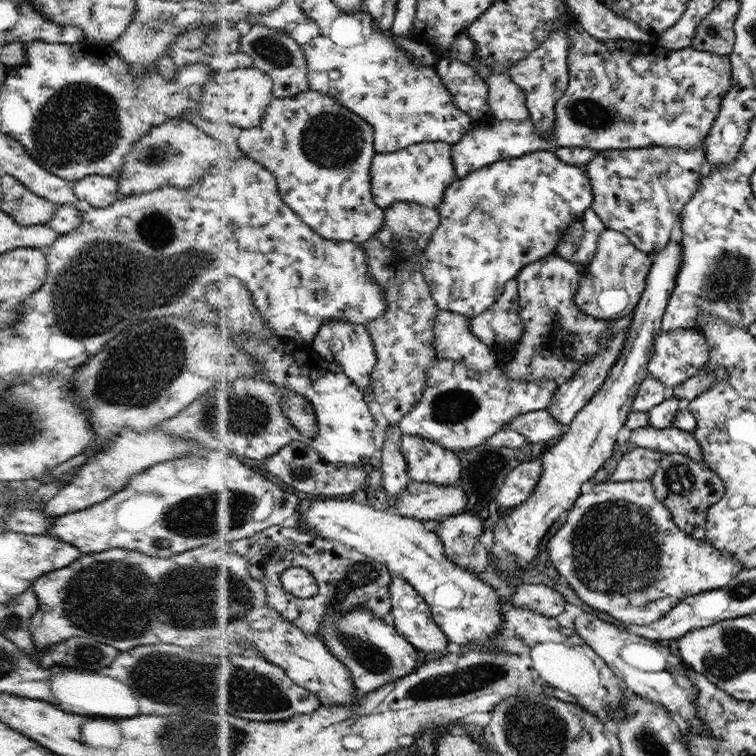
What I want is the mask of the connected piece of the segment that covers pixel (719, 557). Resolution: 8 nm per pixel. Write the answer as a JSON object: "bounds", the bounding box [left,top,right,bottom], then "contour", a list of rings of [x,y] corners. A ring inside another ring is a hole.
{"bounds":[547,480,745,626],"contour":[[[608,480],[589,485],[568,515],[566,524],[547,543],[549,560],[584,604],[610,614],[624,625],[642,626],[656,622],[686,597],[724,587],[745,569],[744,563],[730,553],[718,551],[705,539],[693,540],[678,527],[669,508],[657,499],[652,480]]]}

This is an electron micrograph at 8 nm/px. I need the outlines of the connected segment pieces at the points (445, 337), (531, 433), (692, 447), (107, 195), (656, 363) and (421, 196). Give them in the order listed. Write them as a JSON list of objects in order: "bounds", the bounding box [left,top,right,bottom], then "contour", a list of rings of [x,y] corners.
[{"bounds":[437,310,498,373],"contour":[[[441,310],[438,313],[437,351],[439,358],[464,361],[475,373],[488,372],[498,363],[497,353],[478,339],[470,328],[470,317],[457,312]]]},{"bounds":[505,409,566,442],"contour":[[[548,409],[532,411],[510,420],[505,428],[516,429],[526,436],[526,442],[546,442],[552,438],[560,438],[566,430],[564,423],[560,423],[550,415]]]},{"bounds":[628,425,704,464],"contour":[[[649,425],[644,428],[640,427],[638,430],[630,430],[630,432],[628,442],[636,444],[636,447],[649,448],[667,454],[685,453],[694,461],[704,464],[702,447],[698,445],[693,431],[686,432],[677,426],[658,430]]]},{"bounds":[74,175,120,208],"contour":[[[88,175],[74,184],[74,194],[84,205],[106,208],[120,198],[117,178]]]},{"bounds":[647,328,711,389],"contour":[[[679,328],[669,331],[660,329],[655,338],[654,353],[650,358],[647,377],[658,380],[671,389],[704,371],[710,364],[711,354],[705,336],[696,329]]]},{"bounds":[373,142,458,209],"contour":[[[425,142],[413,144],[398,152],[378,153],[373,162],[373,192],[382,208],[407,202],[429,205],[440,209],[446,192],[458,178],[454,163],[454,145],[447,142]]]}]

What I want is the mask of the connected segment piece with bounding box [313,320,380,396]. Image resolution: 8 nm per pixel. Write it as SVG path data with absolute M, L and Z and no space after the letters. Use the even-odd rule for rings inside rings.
M330 320L330 322L324 323L313 345L326 360L336 362L336 364L342 365L342 368L346 368L346 372L350 376L354 376L354 380L358 380L358 386L362 386L363 392L374 395L373 375L380 364L380 357L378 357L378 351L374 344L374 337L370 334L367 325L352 324L348 320ZM352 360L358 360L358 362L344 364L344 362L352 362Z

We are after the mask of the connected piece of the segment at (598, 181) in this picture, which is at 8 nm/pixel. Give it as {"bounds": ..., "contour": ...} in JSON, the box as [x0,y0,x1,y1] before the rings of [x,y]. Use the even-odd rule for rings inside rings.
{"bounds":[585,140,710,254],"contour":[[[705,140],[694,150],[654,146],[648,148],[629,148],[615,151],[597,151],[596,156],[585,164],[593,187],[592,209],[602,219],[606,229],[617,229],[636,245],[641,252],[652,254],[660,252],[676,233],[677,225],[684,215],[686,203],[701,186],[701,180],[710,168],[706,157]]]}

